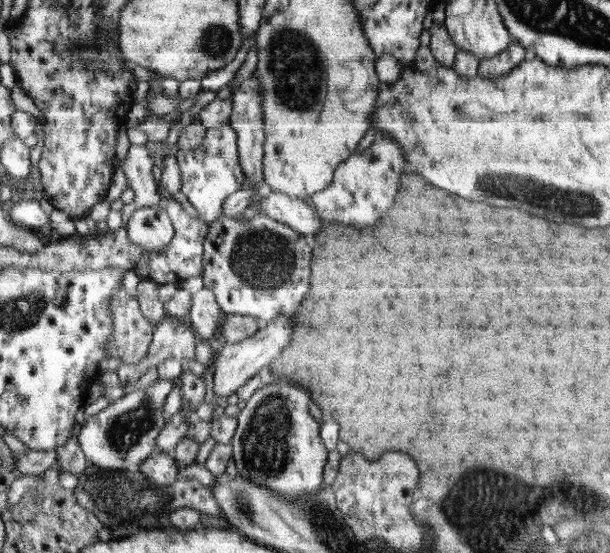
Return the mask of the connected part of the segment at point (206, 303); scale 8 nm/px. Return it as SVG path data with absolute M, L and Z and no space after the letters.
M206 286L193 294L193 303L188 320L202 341L219 341L220 339L226 314L215 298L215 292Z

